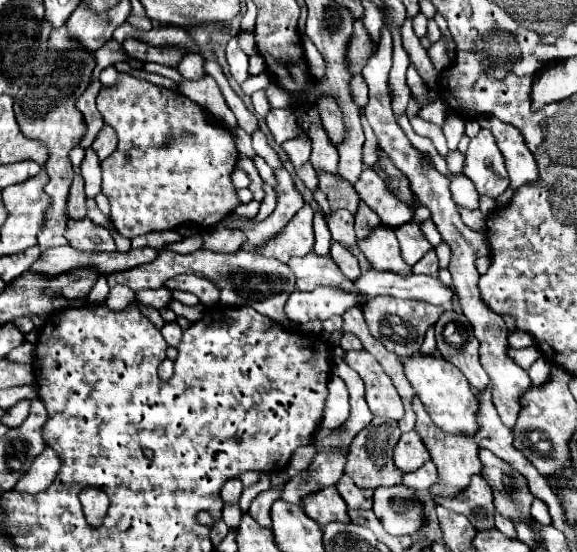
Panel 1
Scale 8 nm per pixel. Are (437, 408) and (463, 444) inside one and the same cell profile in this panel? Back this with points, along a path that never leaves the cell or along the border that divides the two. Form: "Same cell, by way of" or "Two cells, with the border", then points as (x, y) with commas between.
Two cells, with the border (416, 396), (419, 396), (419, 399), (423, 402), (426, 412), (431, 416), (435, 425), (443, 429), (444, 432), (466, 433), (467, 435), (474, 436)

